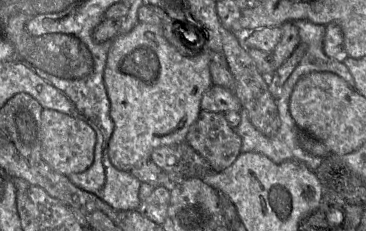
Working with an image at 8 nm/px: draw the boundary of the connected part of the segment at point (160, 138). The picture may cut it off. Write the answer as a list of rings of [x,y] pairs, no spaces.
[[[139,22],[130,32],[123,34],[123,35],[118,35],[117,37],[115,37],[112,40],[111,47],[109,49],[108,56],[107,56],[105,71],[104,71],[104,82],[105,82],[107,94],[108,94],[109,100],[110,100],[110,115],[114,122],[114,131],[113,131],[111,139],[108,143],[108,152],[109,152],[110,161],[117,169],[130,172],[138,163],[142,163],[147,160],[150,160],[151,153],[153,152],[154,149],[162,147],[162,146],[178,145],[180,143],[186,142],[186,135],[187,135],[190,127],[197,120],[199,113],[202,110],[201,109],[202,96],[213,85],[210,70],[209,70],[209,62],[211,60],[211,53],[215,53],[215,52],[210,52],[210,50],[208,50],[208,48],[207,48],[207,50],[202,51],[202,52],[196,54],[195,56],[191,56],[191,57],[184,56],[179,51],[177,51],[176,48],[174,46],[172,46],[170,44],[170,42],[165,38],[162,26],[157,26],[157,25],[148,24],[148,23],[144,23],[144,22]]]

